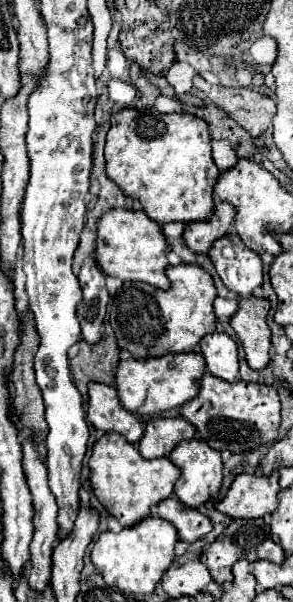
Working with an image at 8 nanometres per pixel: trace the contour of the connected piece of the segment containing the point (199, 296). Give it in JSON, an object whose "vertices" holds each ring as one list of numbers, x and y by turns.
{"vertices":[[191,263,167,265,165,273,171,281,167,291,147,283,123,283,111,303,109,323,117,335,117,343,137,359,193,351,201,337,215,331,217,317,213,313,213,301,217,291,213,277,203,267]]}

